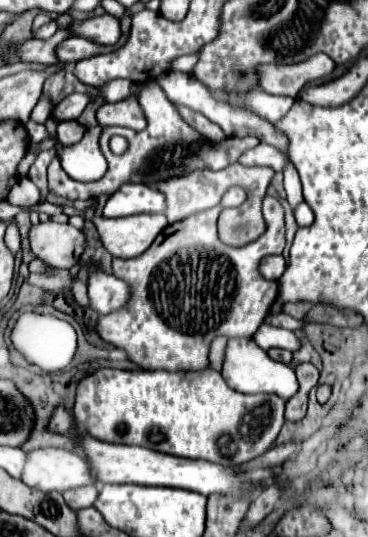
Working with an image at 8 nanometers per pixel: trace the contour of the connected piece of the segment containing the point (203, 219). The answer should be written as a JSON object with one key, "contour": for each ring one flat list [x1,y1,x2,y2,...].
{"contour":[[231,187,223,197,221,207,195,213,169,225,169,229,139,257,115,257,113,275,131,287,131,297,121,309,99,317,95,327,99,337,117,349,123,349,127,359,141,369,167,371,197,371,209,367,209,343,217,335,253,337,277,299,277,281,265,279,259,265,265,257,283,253,285,223,279,199,265,195,265,233,245,247,221,243,217,237,217,217,221,209,241,205,243,201,245,191]]}

